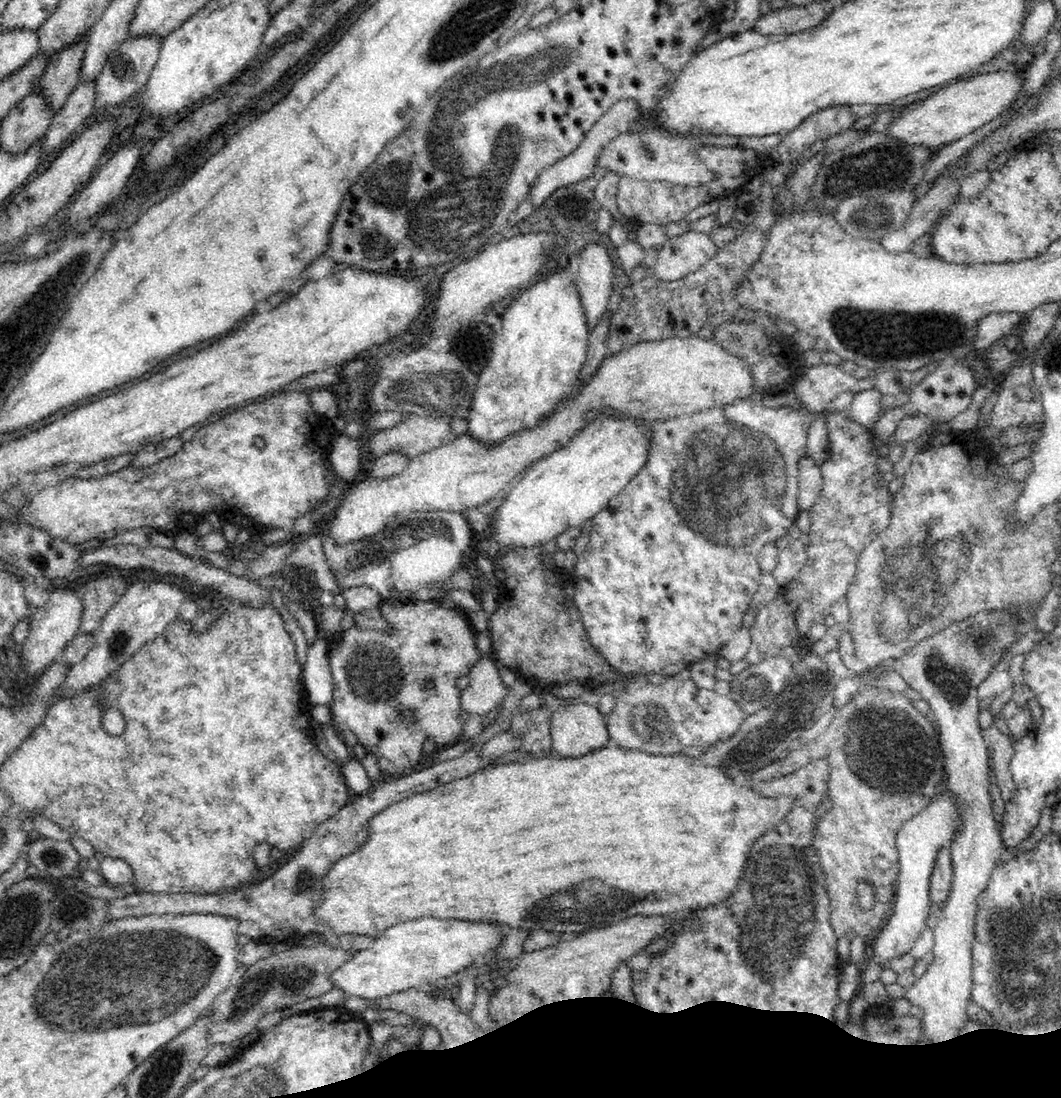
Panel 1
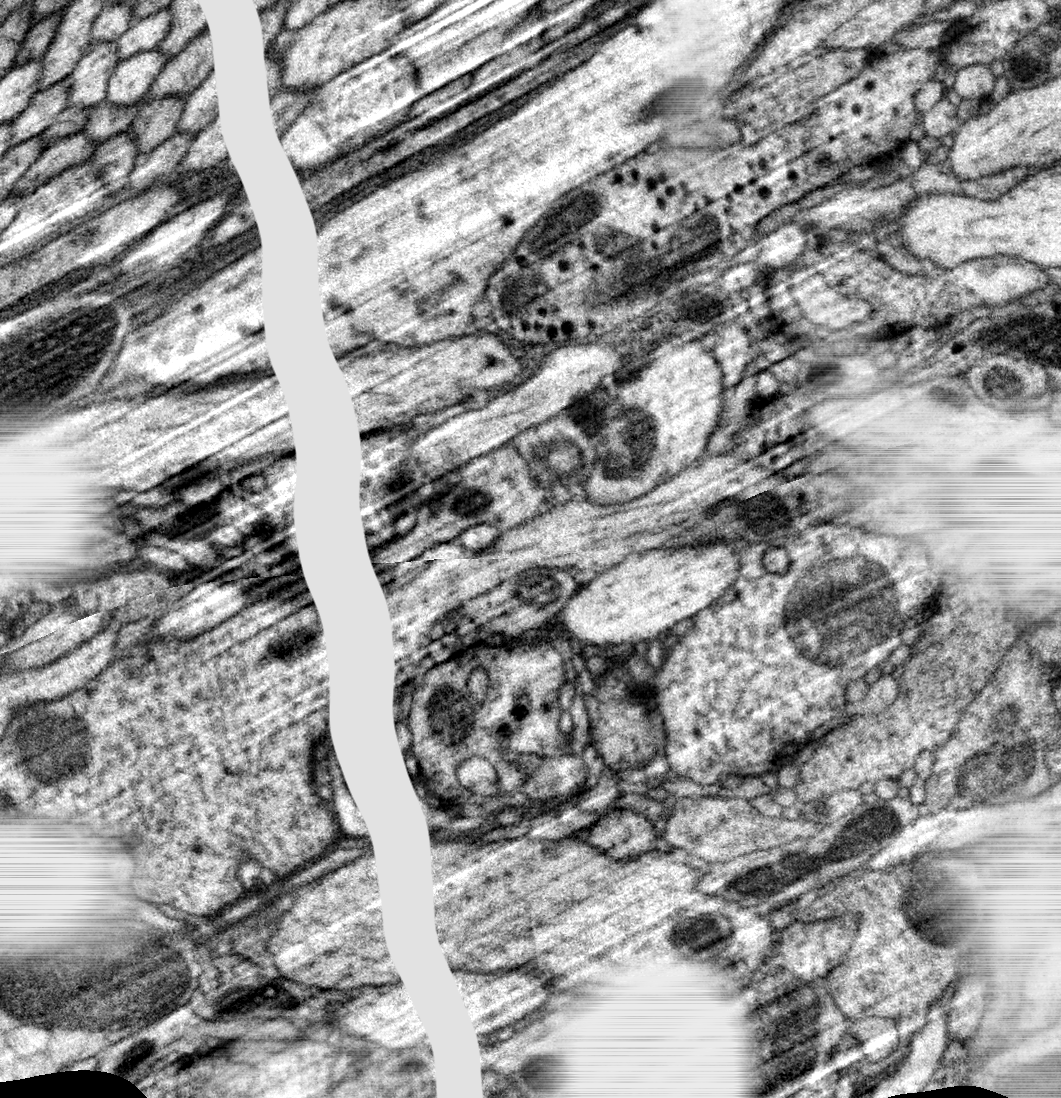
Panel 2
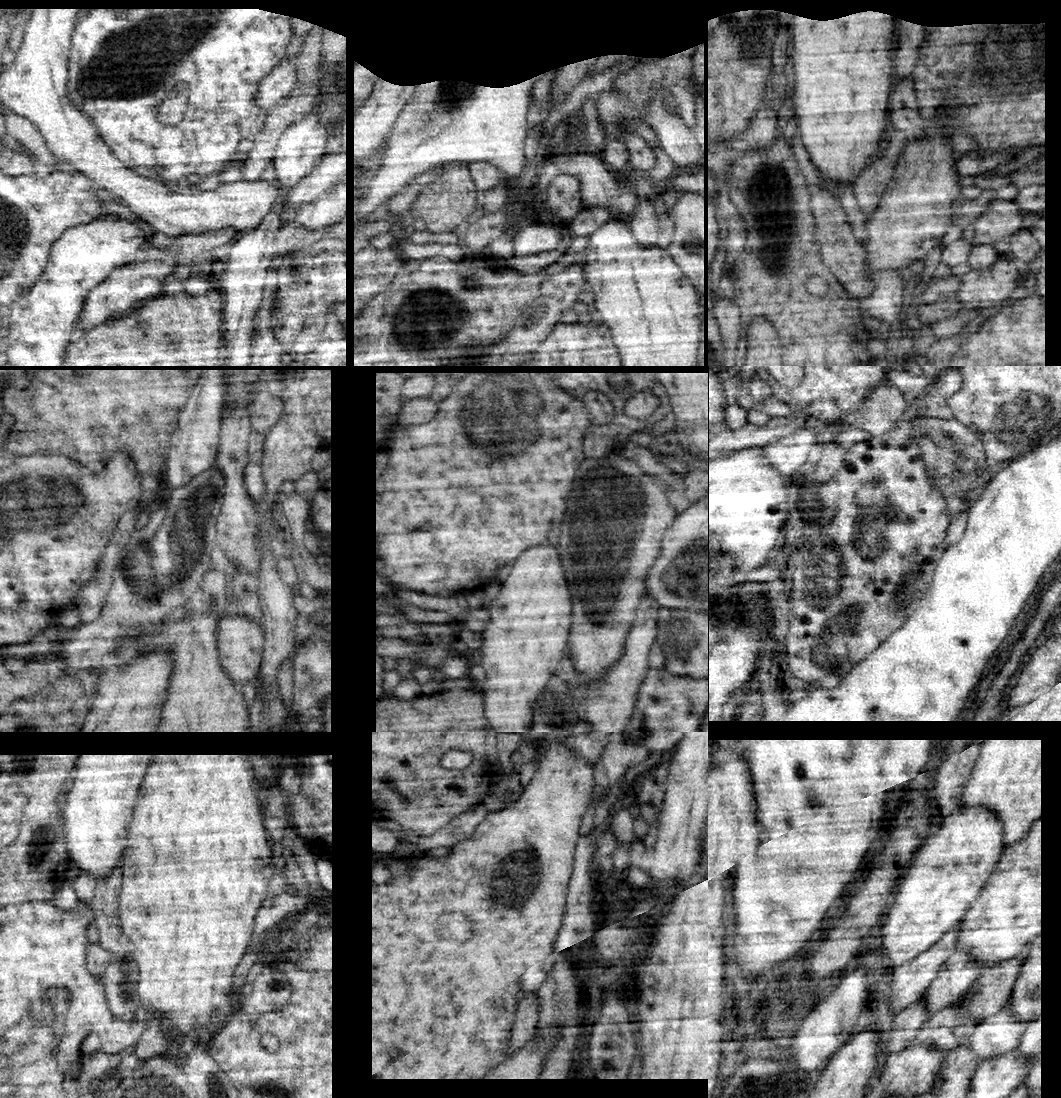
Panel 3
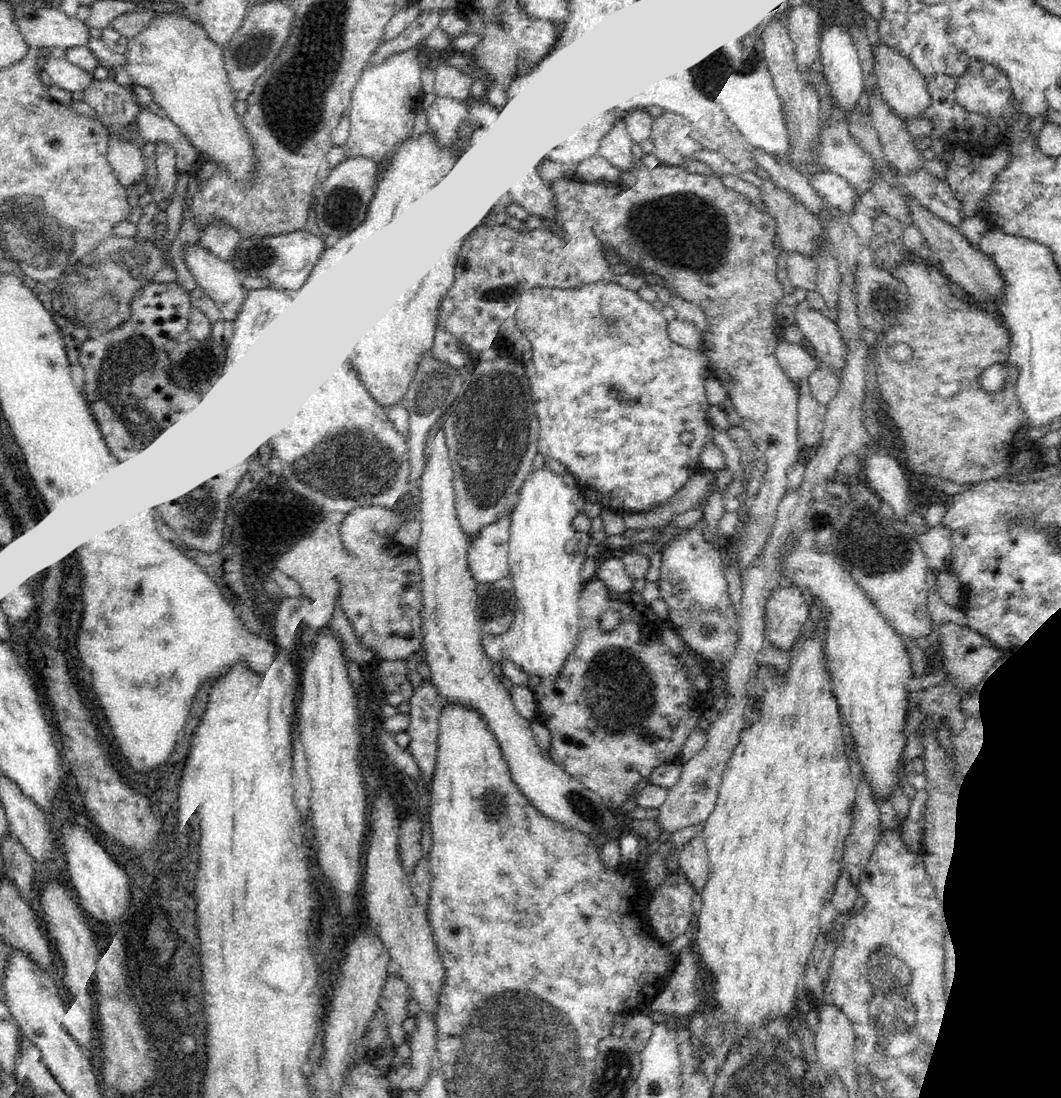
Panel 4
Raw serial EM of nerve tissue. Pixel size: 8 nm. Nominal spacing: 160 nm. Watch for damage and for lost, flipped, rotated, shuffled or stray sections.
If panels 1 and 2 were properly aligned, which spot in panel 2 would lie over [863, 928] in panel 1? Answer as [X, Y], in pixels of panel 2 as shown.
[868, 1072]

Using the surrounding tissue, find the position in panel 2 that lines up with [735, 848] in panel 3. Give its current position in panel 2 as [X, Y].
[362, 376]

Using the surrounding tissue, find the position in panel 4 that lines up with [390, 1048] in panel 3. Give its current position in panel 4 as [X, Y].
[580, 996]

